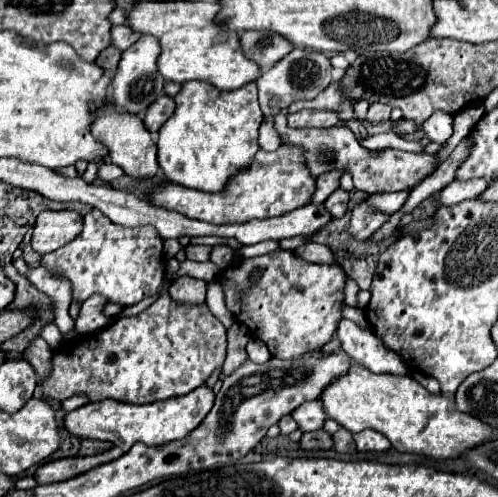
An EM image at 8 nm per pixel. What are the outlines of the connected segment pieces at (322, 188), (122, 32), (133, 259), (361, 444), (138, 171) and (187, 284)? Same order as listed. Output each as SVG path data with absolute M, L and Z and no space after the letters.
M330 170L326 174L320 174L316 178L316 192L314 192L314 204L324 204L326 198L340 188L340 176L344 172L342 170Z
M112 26L112 44L120 50L128 50L136 40L140 38L138 32L134 32L130 26Z
M92 210L84 216L84 230L66 246L42 256L42 264L66 276L72 282L72 294L78 300L100 292L110 302L132 306L142 298L156 294L164 284L166 264L162 244L164 240L152 226L124 228L112 224L100 210Z
M364 430L354 434L354 442L358 446L358 450L362 452L384 452L390 448L388 438L384 438L382 434L374 432L374 430Z
M110 104L110 110L106 110L106 114L98 118L98 122L94 122L94 134L98 134L98 138L102 138L106 146L110 146L110 162L118 164L126 176L146 180L158 174L160 166L156 160L156 144L138 116L128 112L118 112L116 106Z
M178 278L168 288L168 294L173 300L180 300L186 304L202 304L206 298L206 282L196 278Z

